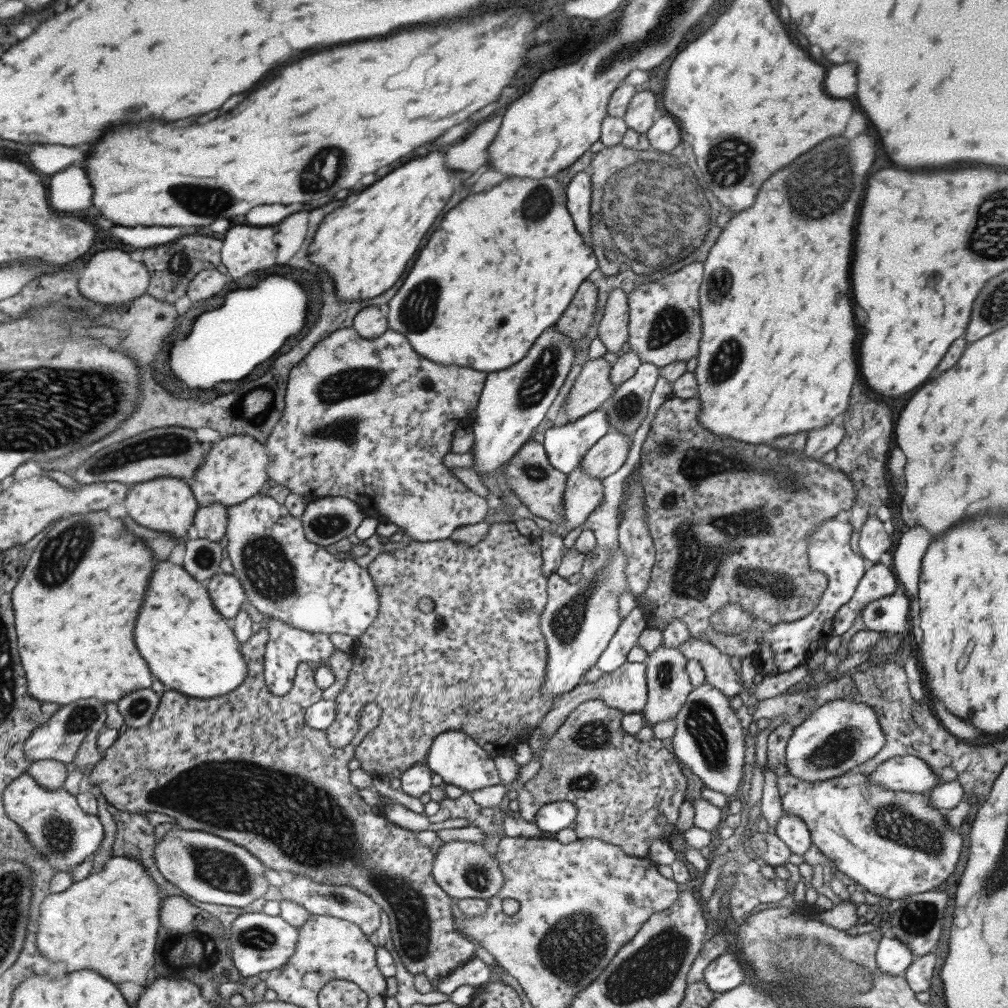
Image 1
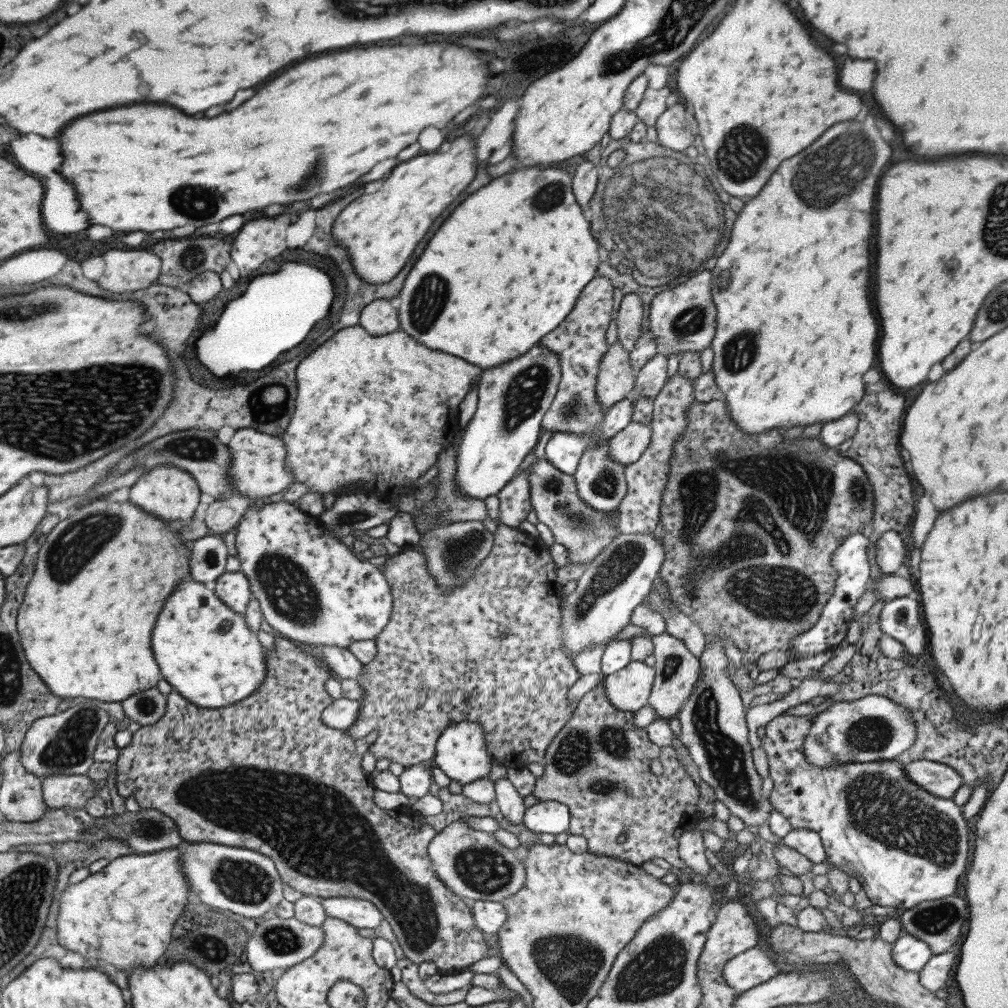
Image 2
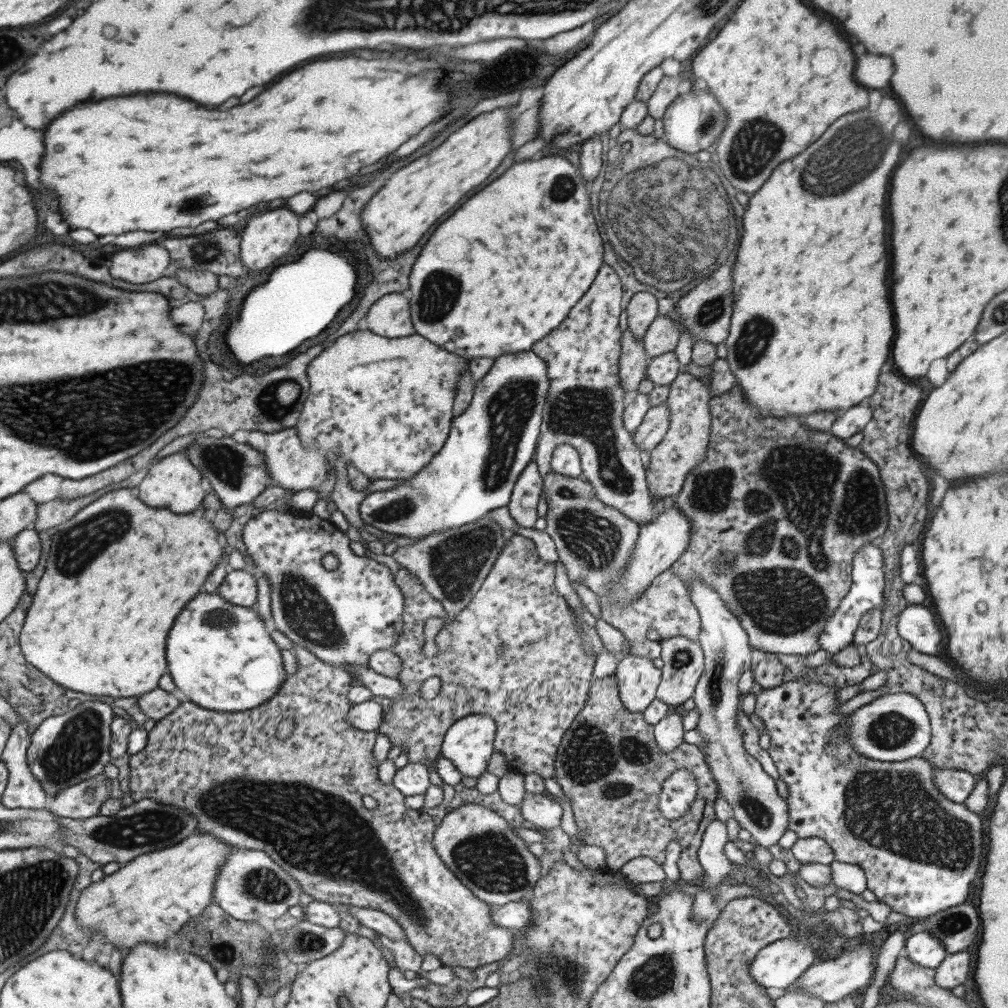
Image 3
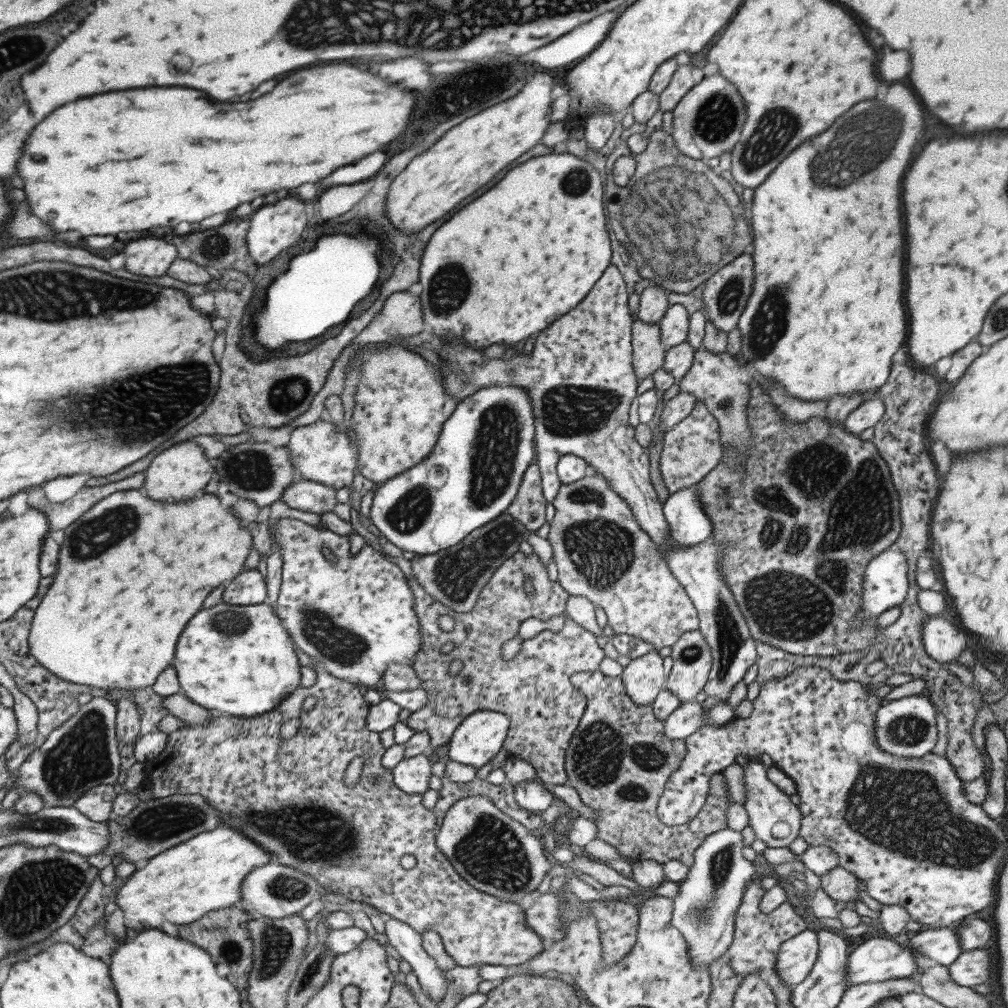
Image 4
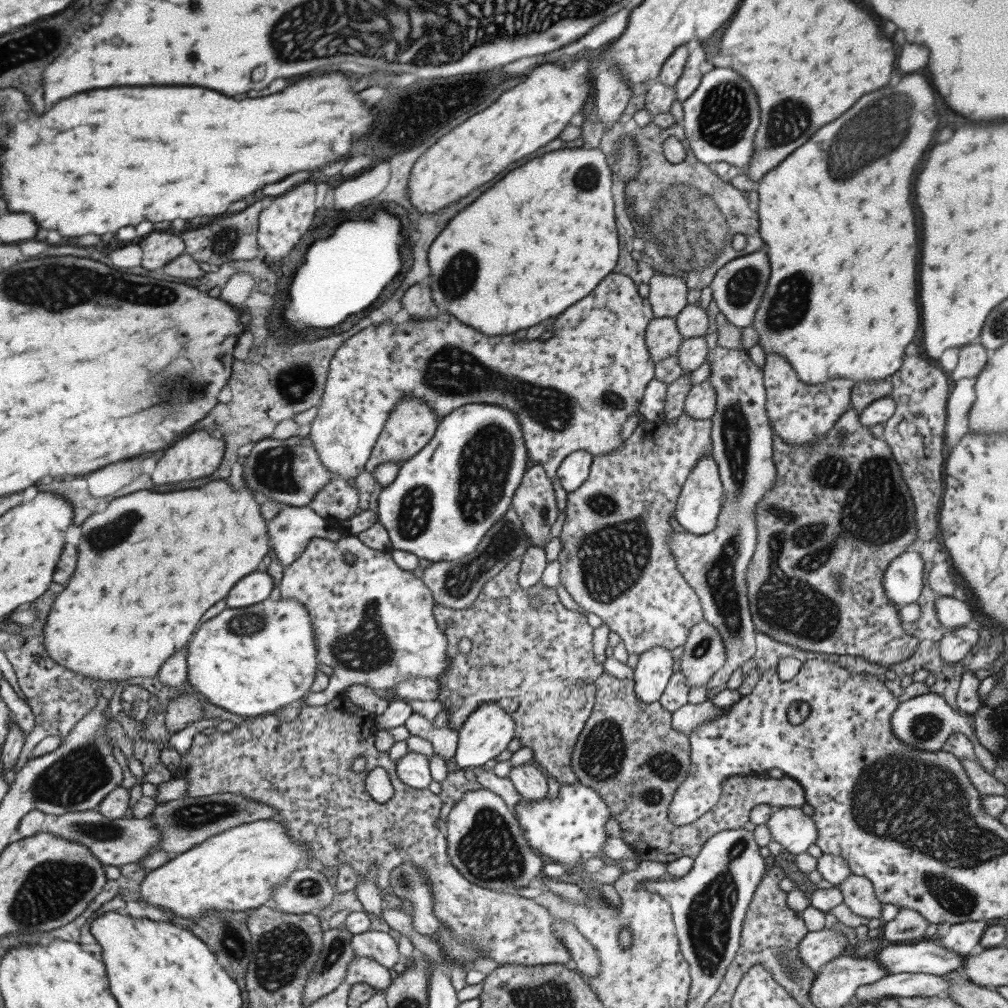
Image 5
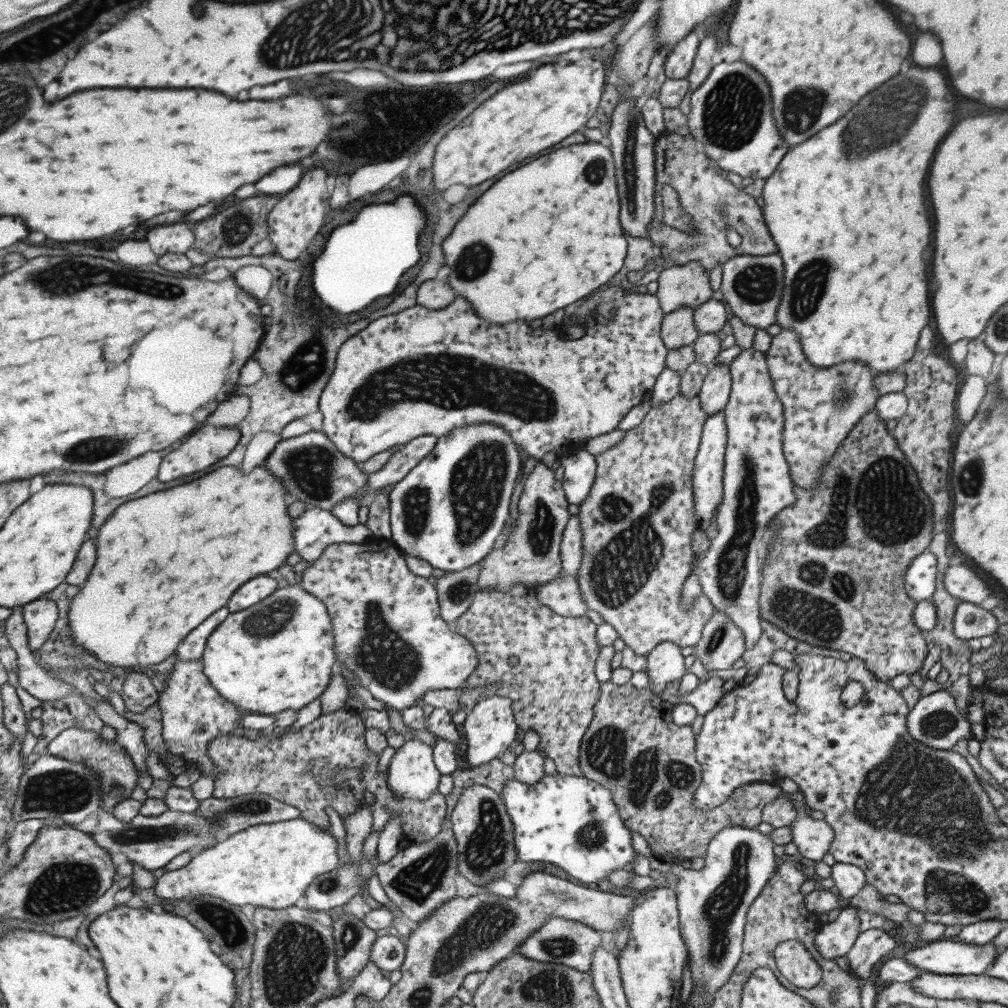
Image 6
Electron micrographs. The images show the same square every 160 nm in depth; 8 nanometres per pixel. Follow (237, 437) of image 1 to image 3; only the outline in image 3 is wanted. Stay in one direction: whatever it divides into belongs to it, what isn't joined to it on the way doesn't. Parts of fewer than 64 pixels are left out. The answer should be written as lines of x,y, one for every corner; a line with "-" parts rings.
294,427
272,433
249,431
245,437
245,444
262,454
270,484
285,490
315,488
333,473
333,465
328,464
316,448
303,448
300,445

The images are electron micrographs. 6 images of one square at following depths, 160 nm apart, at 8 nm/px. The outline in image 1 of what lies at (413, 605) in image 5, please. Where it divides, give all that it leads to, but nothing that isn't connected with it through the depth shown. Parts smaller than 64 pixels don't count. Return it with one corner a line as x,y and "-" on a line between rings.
250,496
236,505
226,506
227,558
233,566
232,575
237,577
243,587
244,595
253,608
264,618
282,620
291,628
310,633
341,633
353,638
373,622
377,614
377,591
369,573
359,567
351,558
335,559
325,548
309,542
303,534
298,517
287,513
282,504
272,497

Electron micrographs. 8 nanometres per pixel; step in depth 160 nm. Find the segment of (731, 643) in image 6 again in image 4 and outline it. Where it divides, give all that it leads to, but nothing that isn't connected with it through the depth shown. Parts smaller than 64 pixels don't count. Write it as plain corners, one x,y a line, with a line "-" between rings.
698,630
679,635
670,648
672,666
664,688
685,703
693,700
706,683
712,659
710,650

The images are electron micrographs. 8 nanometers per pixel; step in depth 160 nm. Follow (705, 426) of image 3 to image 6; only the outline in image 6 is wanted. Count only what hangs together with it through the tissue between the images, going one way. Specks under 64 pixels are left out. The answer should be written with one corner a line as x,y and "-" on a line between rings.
679,392
669,399
669,401
661,403
659,407
651,407
639,424
625,431
621,441
606,449
603,453
594,456
594,461
596,462
594,483
589,489
587,496
578,504
576,517
581,531
581,545
583,545
582,559
577,567
575,578
578,591
586,607
589,610
597,612
607,624
610,624
611,628
617,633
616,638
623,640
625,647
629,647
633,651
633,654
646,655
656,644
661,642
672,642
679,648
685,646
693,647
699,640
702,626
712,615
712,604
705,595
698,596
696,608
684,611
680,607
682,586
684,580
692,572
692,560
694,559
694,555
691,552
690,538
693,530
697,529
697,524
694,522
693,516
692,470
700,441
700,434
702,433
702,426
706,418
707,416
701,411
701,405
699,405
699,399
696,396
687,400

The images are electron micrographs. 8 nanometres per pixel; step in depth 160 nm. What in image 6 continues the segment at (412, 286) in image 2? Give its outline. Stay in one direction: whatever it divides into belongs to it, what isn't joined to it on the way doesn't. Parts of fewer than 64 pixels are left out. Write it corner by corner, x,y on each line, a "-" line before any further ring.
605,142
578,143
568,145
559,150
553,150
547,154
547,162
545,158
537,158
509,174
505,174
503,178
499,178
489,190
485,190
469,208
467,212
461,216
461,220
453,226
453,230
449,232
449,236
441,241
440,247
444,256
443,265
449,268
447,278
444,280
456,296
463,297
473,309
473,313
480,316
481,319
493,324
505,324
510,320
535,320
535,318
543,318
559,308
565,308
567,304
573,304
575,300
585,298
589,292
593,292
595,288
603,286
605,282
609,282
609,278
613,278
620,272
623,267
625,258
625,238
623,232
619,228
617,222
617,192
615,192
615,178
613,178
614,162
612,154

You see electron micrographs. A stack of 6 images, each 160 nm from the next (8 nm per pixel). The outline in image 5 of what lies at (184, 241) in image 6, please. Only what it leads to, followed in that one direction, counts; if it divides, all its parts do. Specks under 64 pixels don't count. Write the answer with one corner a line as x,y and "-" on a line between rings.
151,232
139,242
141,260
139,267
146,271
159,271
170,260
184,253
184,244
177,234

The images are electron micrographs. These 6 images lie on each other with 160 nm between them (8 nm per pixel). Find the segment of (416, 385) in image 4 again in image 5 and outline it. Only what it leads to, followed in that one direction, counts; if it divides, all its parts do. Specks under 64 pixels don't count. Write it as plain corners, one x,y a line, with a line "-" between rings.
405,396
405,400
396,404
393,414
389,414
384,422
384,427
380,430
380,435
364,464
364,470
371,473
384,462
396,462
396,460
402,462
402,460
406,461
411,458
429,442
437,425
437,414
433,414
423,400

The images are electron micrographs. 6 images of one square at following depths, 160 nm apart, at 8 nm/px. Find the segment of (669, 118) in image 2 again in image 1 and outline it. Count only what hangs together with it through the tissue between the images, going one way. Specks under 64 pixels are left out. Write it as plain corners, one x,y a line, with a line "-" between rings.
669,115
657,116
645,133
649,147
660,153
668,153
684,138
678,123

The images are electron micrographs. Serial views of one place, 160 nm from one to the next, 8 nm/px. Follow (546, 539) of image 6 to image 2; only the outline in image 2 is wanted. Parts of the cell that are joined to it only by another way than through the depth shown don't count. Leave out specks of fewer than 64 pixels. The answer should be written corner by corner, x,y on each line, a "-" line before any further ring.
528,469
511,478
497,492
496,497
500,522
505,526
517,528
532,509
529,498

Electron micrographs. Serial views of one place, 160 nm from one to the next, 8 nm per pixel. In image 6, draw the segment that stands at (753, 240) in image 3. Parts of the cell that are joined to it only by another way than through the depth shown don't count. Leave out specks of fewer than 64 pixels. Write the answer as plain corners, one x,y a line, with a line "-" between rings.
909,68
905,74
897,74
889,78
883,86
869,92
869,96
863,96
845,116
841,116
841,120
829,124
827,128
821,128
803,144
787,149
775,170
764,180
760,196
763,199
762,219
775,243
776,253
781,257
785,270
781,302
777,306
774,323
779,325
781,330
791,329
793,333
797,333
801,352
811,366
828,368
839,362
860,360
876,374
895,371
900,364
907,362
913,356
919,330
923,330
923,326
927,326
929,322
929,290
927,290
927,274
925,274
927,264
921,260
921,252
931,242
931,222
925,204
923,182
931,156
951,126
953,112
955,112
955,100
949,94
945,76
939,70
931,70
931,68

